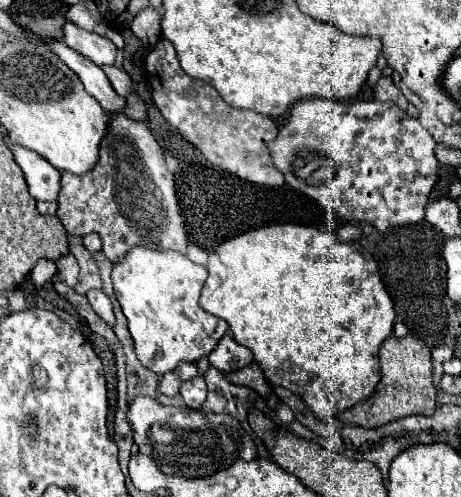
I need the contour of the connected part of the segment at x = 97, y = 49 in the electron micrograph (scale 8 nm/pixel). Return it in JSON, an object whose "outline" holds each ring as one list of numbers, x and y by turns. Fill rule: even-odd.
{"outline":[[72,22,64,24,64,42,66,42,66,46,72,46,72,50,86,56,88,60,92,60,98,66,114,64,114,58,118,52,114,42,108,40,106,36,86,32,86,30,74,26]]}

